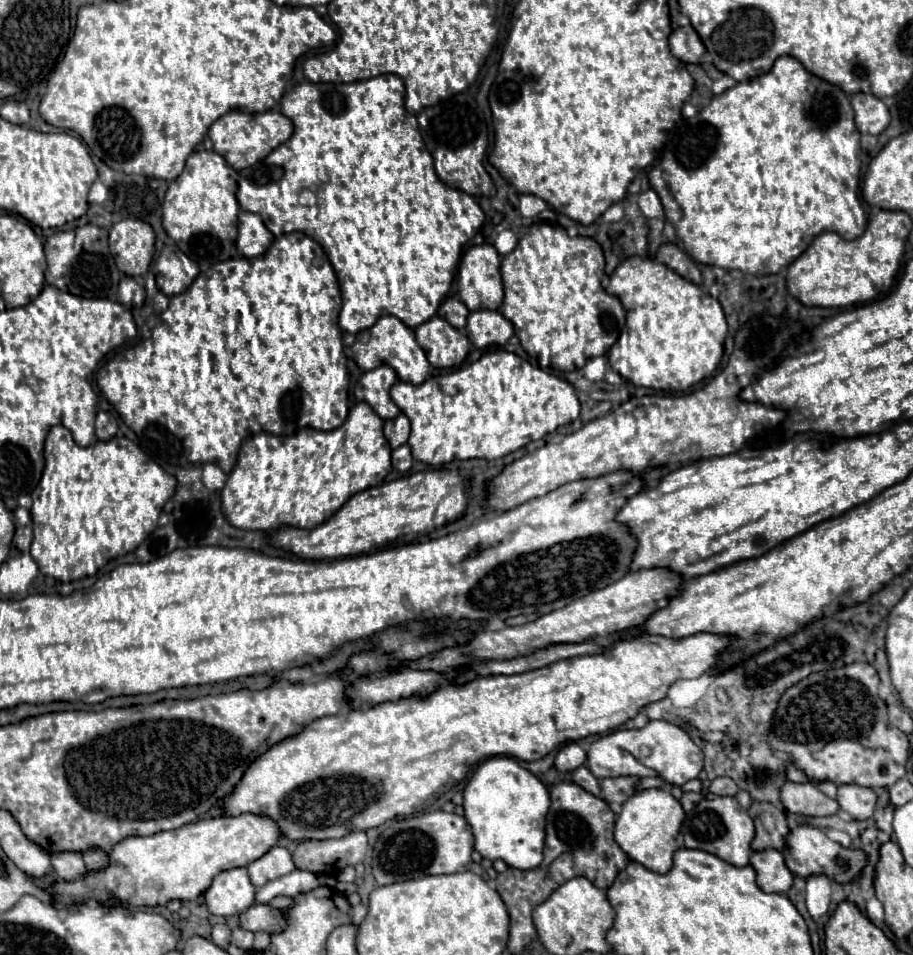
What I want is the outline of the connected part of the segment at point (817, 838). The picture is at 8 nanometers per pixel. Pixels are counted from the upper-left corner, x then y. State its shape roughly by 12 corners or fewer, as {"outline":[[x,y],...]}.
{"outline":[[797,825],[787,835],[793,875],[853,881],[865,853],[831,841],[823,829]]}

